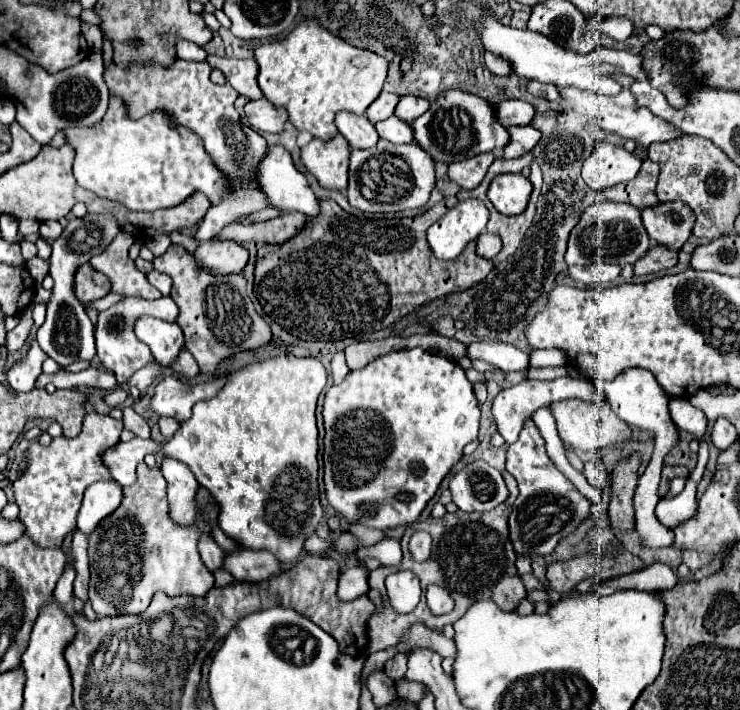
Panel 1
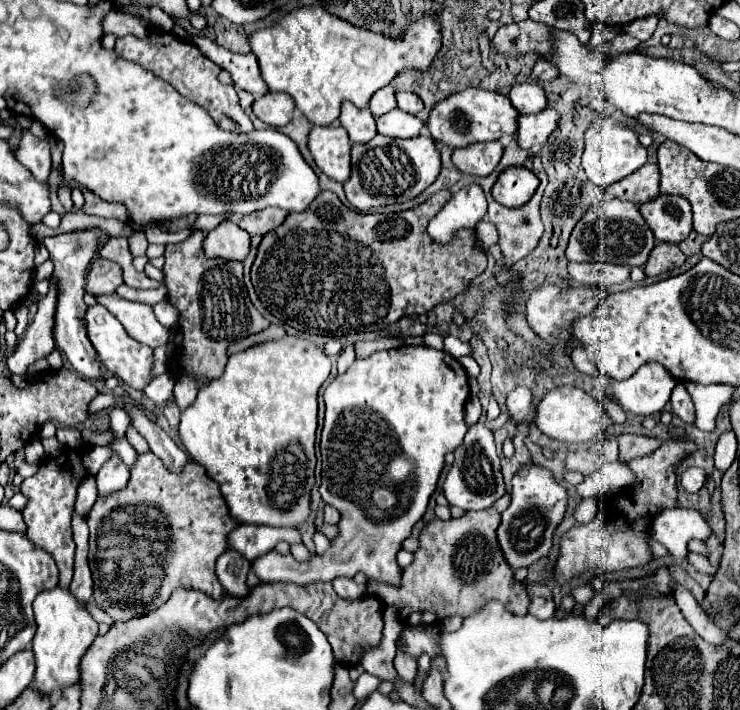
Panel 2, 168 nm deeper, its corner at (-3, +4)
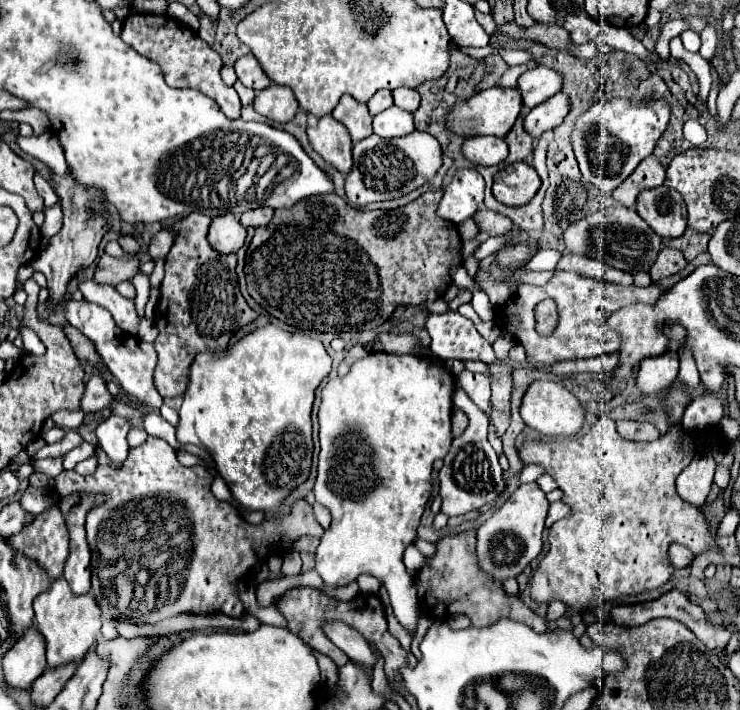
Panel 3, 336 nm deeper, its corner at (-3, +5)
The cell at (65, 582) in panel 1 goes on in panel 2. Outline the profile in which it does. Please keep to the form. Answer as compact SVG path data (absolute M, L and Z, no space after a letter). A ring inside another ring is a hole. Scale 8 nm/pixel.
M85 476L79 484L79 490L77 490L77 502L75 502L75 510L85 516L91 506L95 504L97 500L97 488L95 488L95 476Z

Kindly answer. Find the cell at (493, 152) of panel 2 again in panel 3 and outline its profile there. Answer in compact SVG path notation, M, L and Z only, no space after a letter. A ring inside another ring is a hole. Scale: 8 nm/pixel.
M469 137L465 139L461 153L473 165L499 165L507 157L507 143L501 137Z

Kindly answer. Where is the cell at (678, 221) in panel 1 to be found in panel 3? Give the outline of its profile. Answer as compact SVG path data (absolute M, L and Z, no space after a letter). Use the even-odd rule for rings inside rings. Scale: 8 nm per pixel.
M655 187L637 197L637 213L659 237L679 237L687 229L683 197L669 187Z

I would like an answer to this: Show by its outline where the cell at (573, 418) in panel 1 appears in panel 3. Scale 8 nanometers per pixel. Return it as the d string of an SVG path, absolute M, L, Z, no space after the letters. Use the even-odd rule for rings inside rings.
M535 381L529 385L521 403L521 417L525 425L549 437L571 437L577 435L585 425L585 409L579 399L569 393L565 385L553 381Z

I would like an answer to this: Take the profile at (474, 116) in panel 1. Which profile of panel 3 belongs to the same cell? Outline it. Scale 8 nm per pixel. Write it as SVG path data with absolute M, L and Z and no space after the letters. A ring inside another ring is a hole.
M491 87L485 91L475 93L473 97L455 103L447 111L447 127L461 137L475 137L475 135L495 135L495 137L505 137L513 123L519 117L523 103L521 95L517 89L501 89L501 87Z

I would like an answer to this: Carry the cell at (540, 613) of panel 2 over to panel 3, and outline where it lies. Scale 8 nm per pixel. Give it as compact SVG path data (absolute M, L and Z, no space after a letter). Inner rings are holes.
M551 601L551 603L549 603L549 607L547 607L547 621L549 621L549 623L557 621L559 617L563 617L563 615L565 615L565 611L567 611L567 605L565 605L565 603Z

